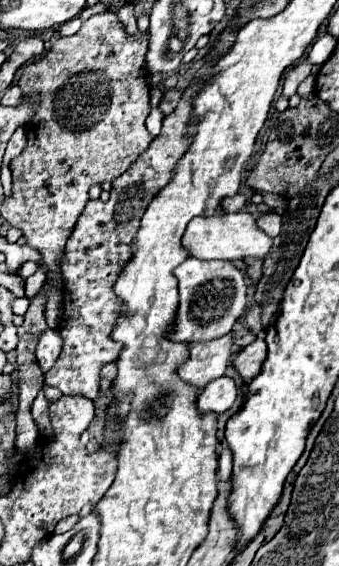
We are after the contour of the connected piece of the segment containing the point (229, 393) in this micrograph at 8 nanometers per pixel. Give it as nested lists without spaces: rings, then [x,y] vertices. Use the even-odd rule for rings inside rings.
[[[220,377],[206,385],[206,389],[198,395],[196,407],[200,413],[214,413],[222,415],[232,407],[236,399],[236,385],[230,377]]]

